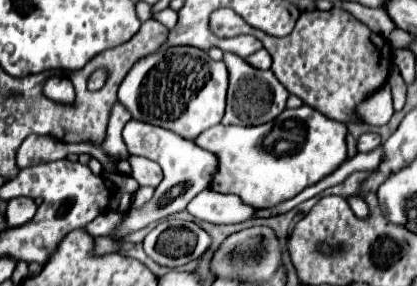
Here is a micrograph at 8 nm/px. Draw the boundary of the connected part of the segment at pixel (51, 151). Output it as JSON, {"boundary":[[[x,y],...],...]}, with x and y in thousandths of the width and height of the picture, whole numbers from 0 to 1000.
{"boundary":[[[74,472],[50,500],[50,514],[41,528],[41,577],[46,577],[46,591],[60,591],[79,570],[151,556],[165,535],[185,535],[185,514],[180,507],[151,507],[141,493],[127,493],[122,479]]]}

